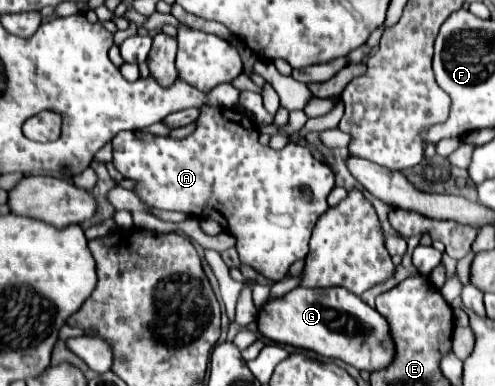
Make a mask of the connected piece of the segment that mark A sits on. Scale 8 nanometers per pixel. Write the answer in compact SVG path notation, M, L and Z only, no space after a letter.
M200 107L194 133L182 141L142 131L120 131L112 139L112 147L116 169L124 179L132 179L136 183L134 191L146 205L180 211L198 219L220 221L224 229L234 235L240 261L248 263L272 281L286 277L290 265L306 257L312 229L318 217L328 209L326 197L334 187L334 173L330 167L314 159L306 147L286 145L284 149L274 151L268 145L260 145L256 123L236 109Z

